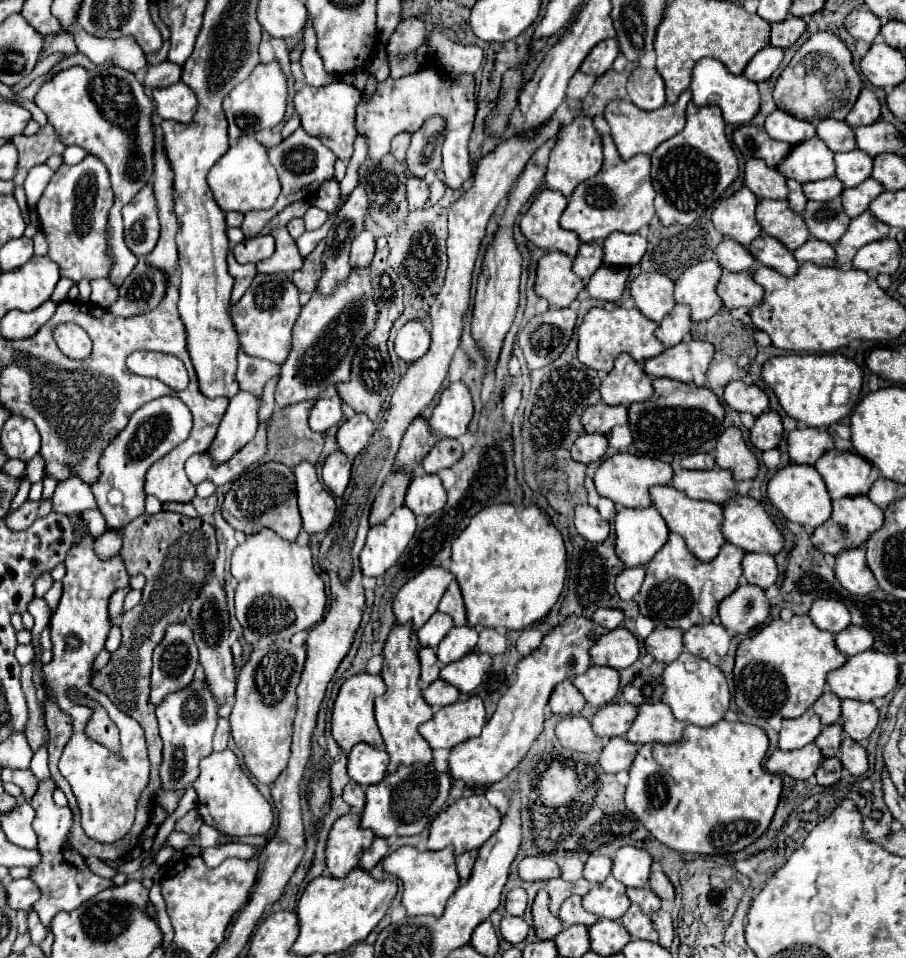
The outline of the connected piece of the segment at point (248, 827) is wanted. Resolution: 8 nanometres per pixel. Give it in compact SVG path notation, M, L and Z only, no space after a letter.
M231 750L211 752L201 760L201 774L195 780L197 790L197 812L201 820L221 834L227 836L247 836L247 834L267 834L273 826L273 808L255 788L249 776L241 770L237 756Z

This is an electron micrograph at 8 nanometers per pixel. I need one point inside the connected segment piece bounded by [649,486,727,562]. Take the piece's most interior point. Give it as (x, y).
(699, 522)

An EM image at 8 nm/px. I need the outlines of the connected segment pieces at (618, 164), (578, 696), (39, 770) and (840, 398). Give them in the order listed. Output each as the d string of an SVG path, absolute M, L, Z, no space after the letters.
M603 136L605 162L597 176L581 182L561 216L561 226L579 234L581 242L603 242L611 232L639 232L655 218L655 190L651 182L651 158L645 154L621 160L611 136Z
M571 680L561 682L561 684L553 690L551 700L549 700L549 708L553 710L553 714L559 714L559 716L579 714L585 704L587 704L587 702L585 702L583 694L571 684Z
M47 738L43 740L41 748L35 752L33 762L31 762L31 772L41 780L49 776L49 768L47 768Z
M785 354L765 362L761 374L791 418L819 430L827 430L849 416L863 386L863 370L843 354Z

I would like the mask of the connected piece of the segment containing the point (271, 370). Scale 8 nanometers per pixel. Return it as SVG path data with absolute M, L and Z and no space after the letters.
M239 350L237 360L239 360L239 374L237 374L239 388L241 390L249 390L249 392L253 392L257 396L261 396L265 382L279 374L279 366L277 364L265 362L261 358L247 356L243 350Z

